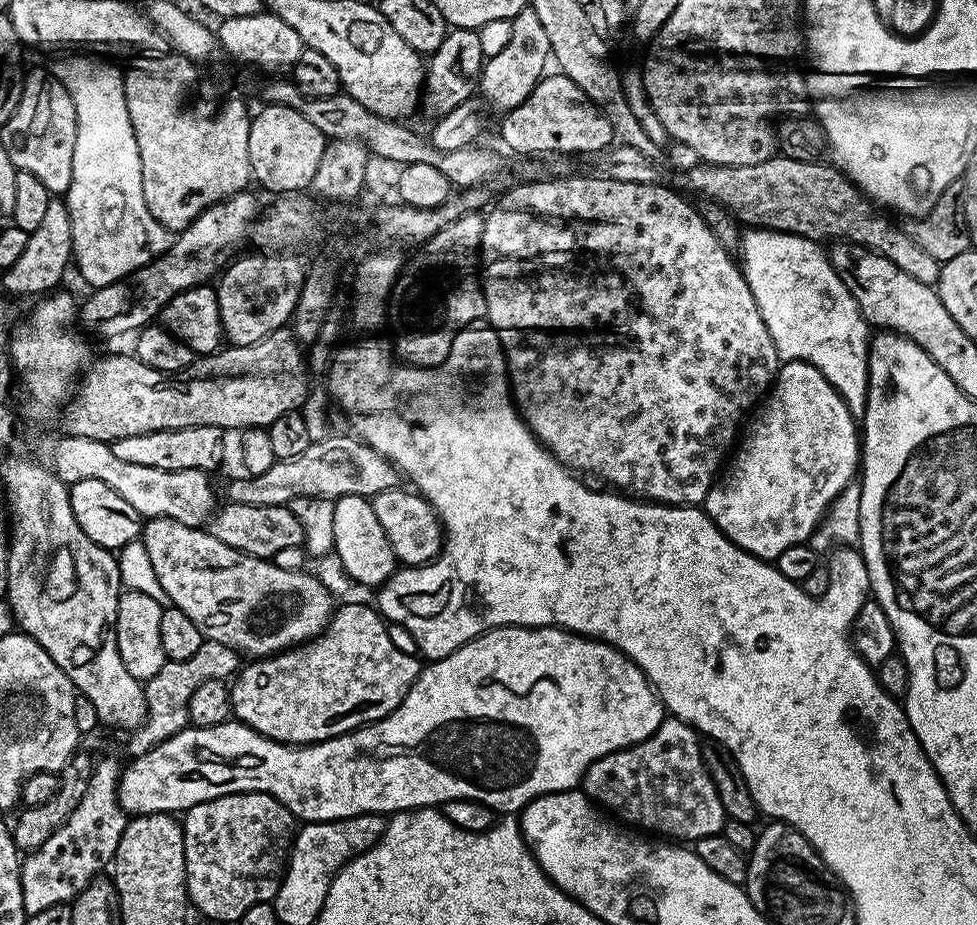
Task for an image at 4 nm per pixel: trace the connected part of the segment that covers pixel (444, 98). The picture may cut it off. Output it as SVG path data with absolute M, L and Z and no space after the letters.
M452 28L442 38L442 46L434 50L426 60L426 75L422 89L422 112L428 122L441 120L454 106L473 99L477 95L480 72L486 57L482 54L482 38L475 28Z

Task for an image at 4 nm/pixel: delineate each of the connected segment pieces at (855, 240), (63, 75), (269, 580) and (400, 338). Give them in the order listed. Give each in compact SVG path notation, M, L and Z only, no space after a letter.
M774 154L766 162L754 166L703 162L693 165L684 172L685 186L692 192L701 192L705 201L725 208L741 225L770 228L773 232L793 232L817 242L861 244L879 256L890 258L890 262L894 262L898 270L906 270L910 278L935 285L941 261L926 254L905 229L903 232L895 228L883 216L885 213L831 163L798 162L786 155Z
M60 60L54 65L56 76L66 86L66 90L72 96L72 101L76 107L76 141L74 142L74 174L66 193L66 203L70 222L72 223L72 255L75 267L80 267L80 276L86 283L92 284L93 289L101 288L107 284L113 284L139 268L149 264L157 256L163 254L170 243L170 233L167 228L163 228L150 214L146 206L146 198L142 198L142 162L138 158L138 142L134 138L134 126L130 126L130 114L126 110L126 98L124 97L124 77L121 69L116 69L112 64L103 64L100 60Z
M153 516L145 519L142 524L142 539L146 546L146 554L150 554L150 563L154 565L154 574L158 574L158 582L162 582L162 590L166 590L168 595L168 604L182 610L182 614L190 617L194 622L194 626L198 626L198 630L202 630L205 640L222 642L222 646L233 648L233 650L240 653L241 657L263 658L265 656L275 656L277 652L287 652L288 649L295 648L297 644L307 644L309 640L313 640L314 637L323 632L328 621L332 618L334 611L332 592L318 577L311 576L308 570L291 572L290 570L279 569L271 559L259 560L256 556L248 556L244 552L226 546L226 542L218 542L218 538L214 538L211 531L205 530L203 527L191 528L182 522L174 522L165 516Z
M471 212L450 222L450 226L442 226L438 234L425 240L420 252L412 261L405 263L400 274L392 284L390 295L386 300L386 324L392 327L394 352L400 356L405 365L414 368L437 368L450 354L454 346L454 338L473 322L480 322L487 317L486 298L482 283L482 230L484 216L480 212Z

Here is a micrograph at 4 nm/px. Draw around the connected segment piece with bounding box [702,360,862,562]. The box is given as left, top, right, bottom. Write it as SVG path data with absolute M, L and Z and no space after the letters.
M789 360L779 365L775 381L767 393L763 404L764 408L757 407L755 409L755 412L757 411L756 417L752 421L750 421L751 419L747 421L747 424L749 423L748 437L744 441L741 439L735 445L734 455L731 457L731 460L733 459L732 469L728 473L725 471L719 477L718 483L706 494L702 507L704 513L724 531L724 536L727 540L733 540L739 548L746 550L750 555L756 556L759 560L774 562L782 554L782 550L786 550L795 544L811 541L812 531L827 516L828 507L836 501L838 494L842 494L842 490L847 484L853 483L854 477L858 472L858 465L862 460L862 440L858 435L857 421L850 414L850 410L846 406L844 399L838 394L838 390L834 390L834 386L830 386L830 382L826 382L826 378L818 369L801 360Z

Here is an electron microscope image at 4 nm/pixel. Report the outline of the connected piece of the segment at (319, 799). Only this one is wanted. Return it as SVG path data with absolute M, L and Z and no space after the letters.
M491 628L466 642L458 650L454 650L446 658L431 661L421 667L420 677L410 686L404 701L396 707L389 716L384 716L374 724L366 724L356 728L344 736L335 736L324 740L320 744L305 744L293 746L279 744L262 734L255 732L250 726L241 724L239 720L230 718L226 723L209 728L183 728L174 738L166 738L154 750L135 757L132 765L125 767L120 773L120 805L125 813L136 816L150 815L153 812L183 814L188 809L198 806L202 802L210 802L214 798L222 798L239 792L268 792L282 806L292 811L293 817L304 822L319 822L321 820L345 820L351 816L361 816L364 812L377 814L395 814L418 808L443 806L449 800L466 800L477 805L485 804L488 808L497 808L500 814L516 814L528 805L534 798L545 796L551 792L573 791L583 781L586 770L594 761L623 748L629 744L637 744L666 719L666 709L660 703L656 689L648 683L644 672L629 656L604 644L601 640L594 640L590 636L578 636L575 632L566 632L563 628Z

